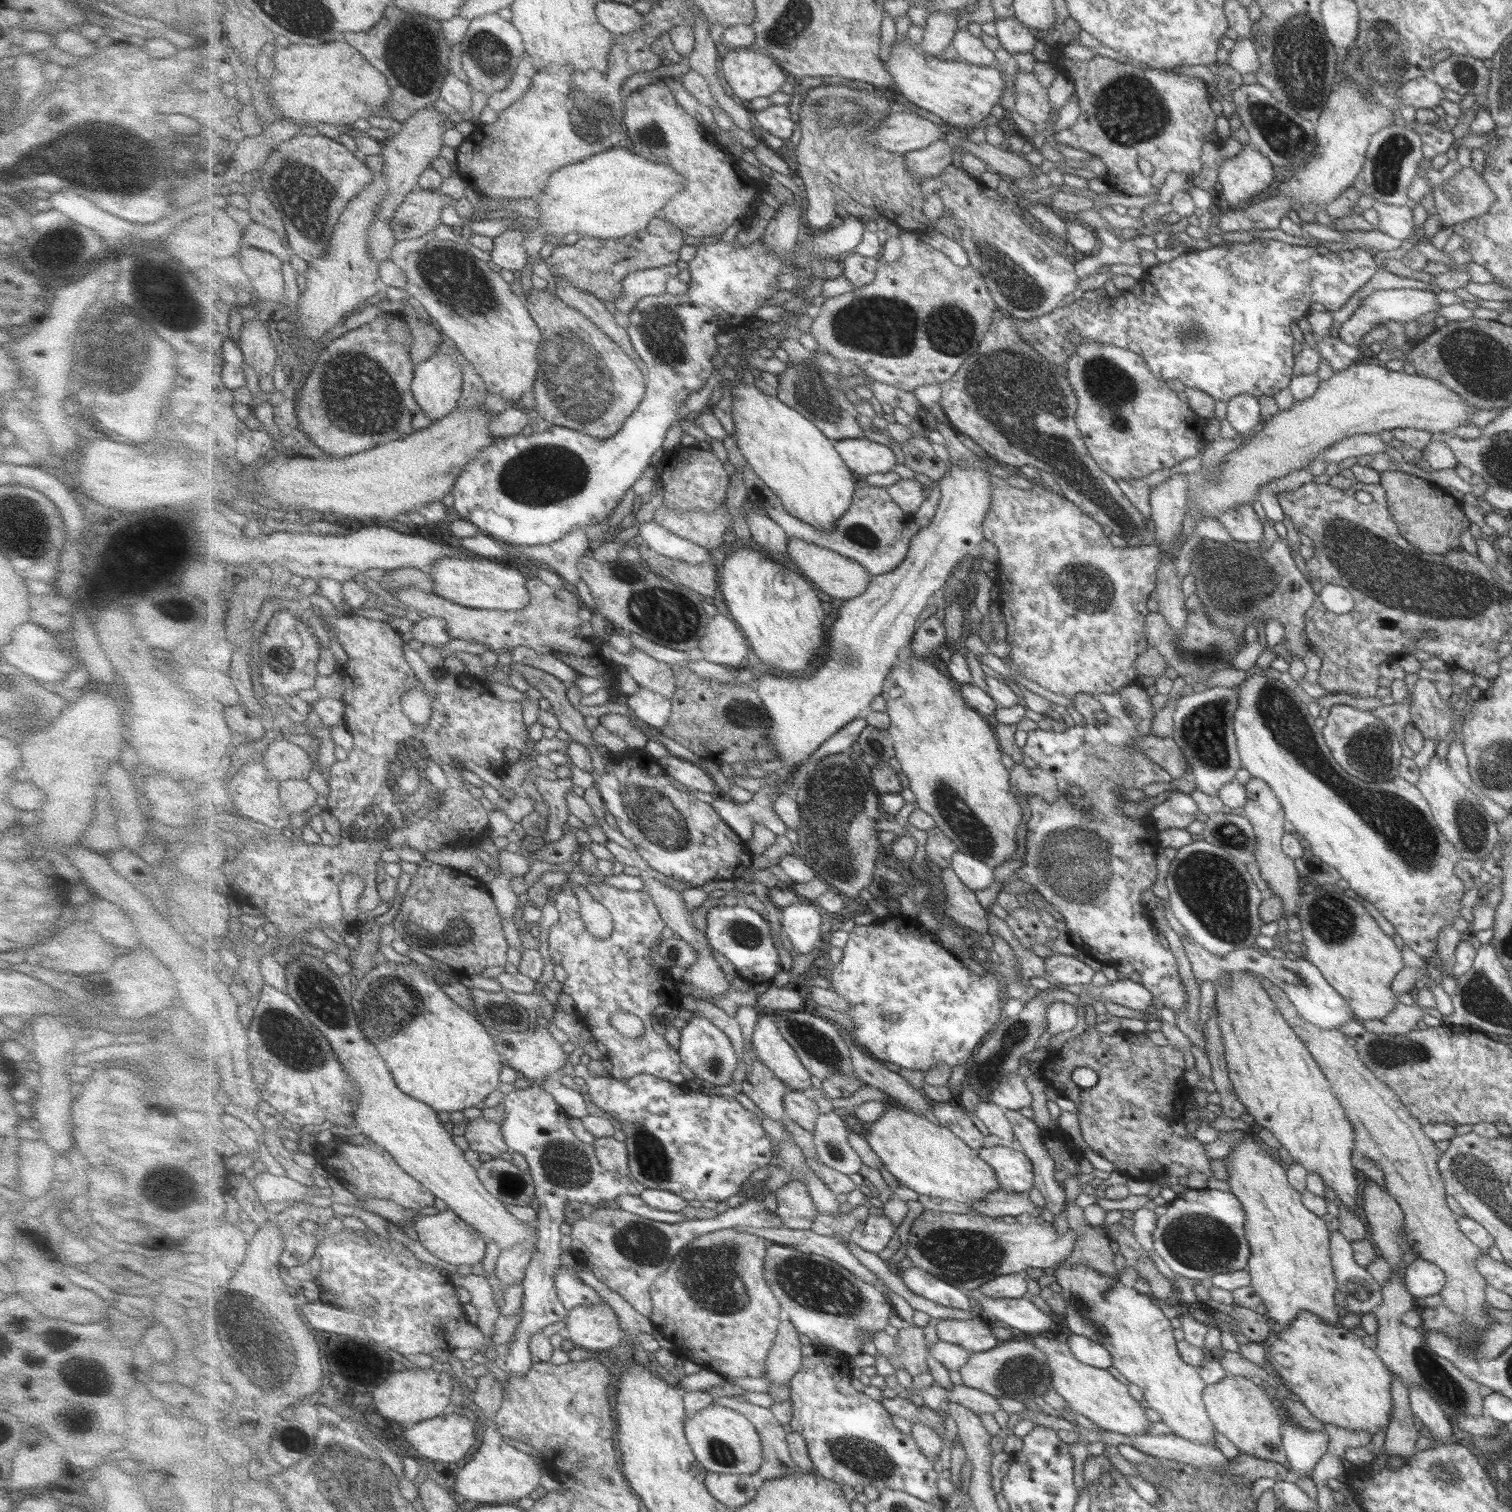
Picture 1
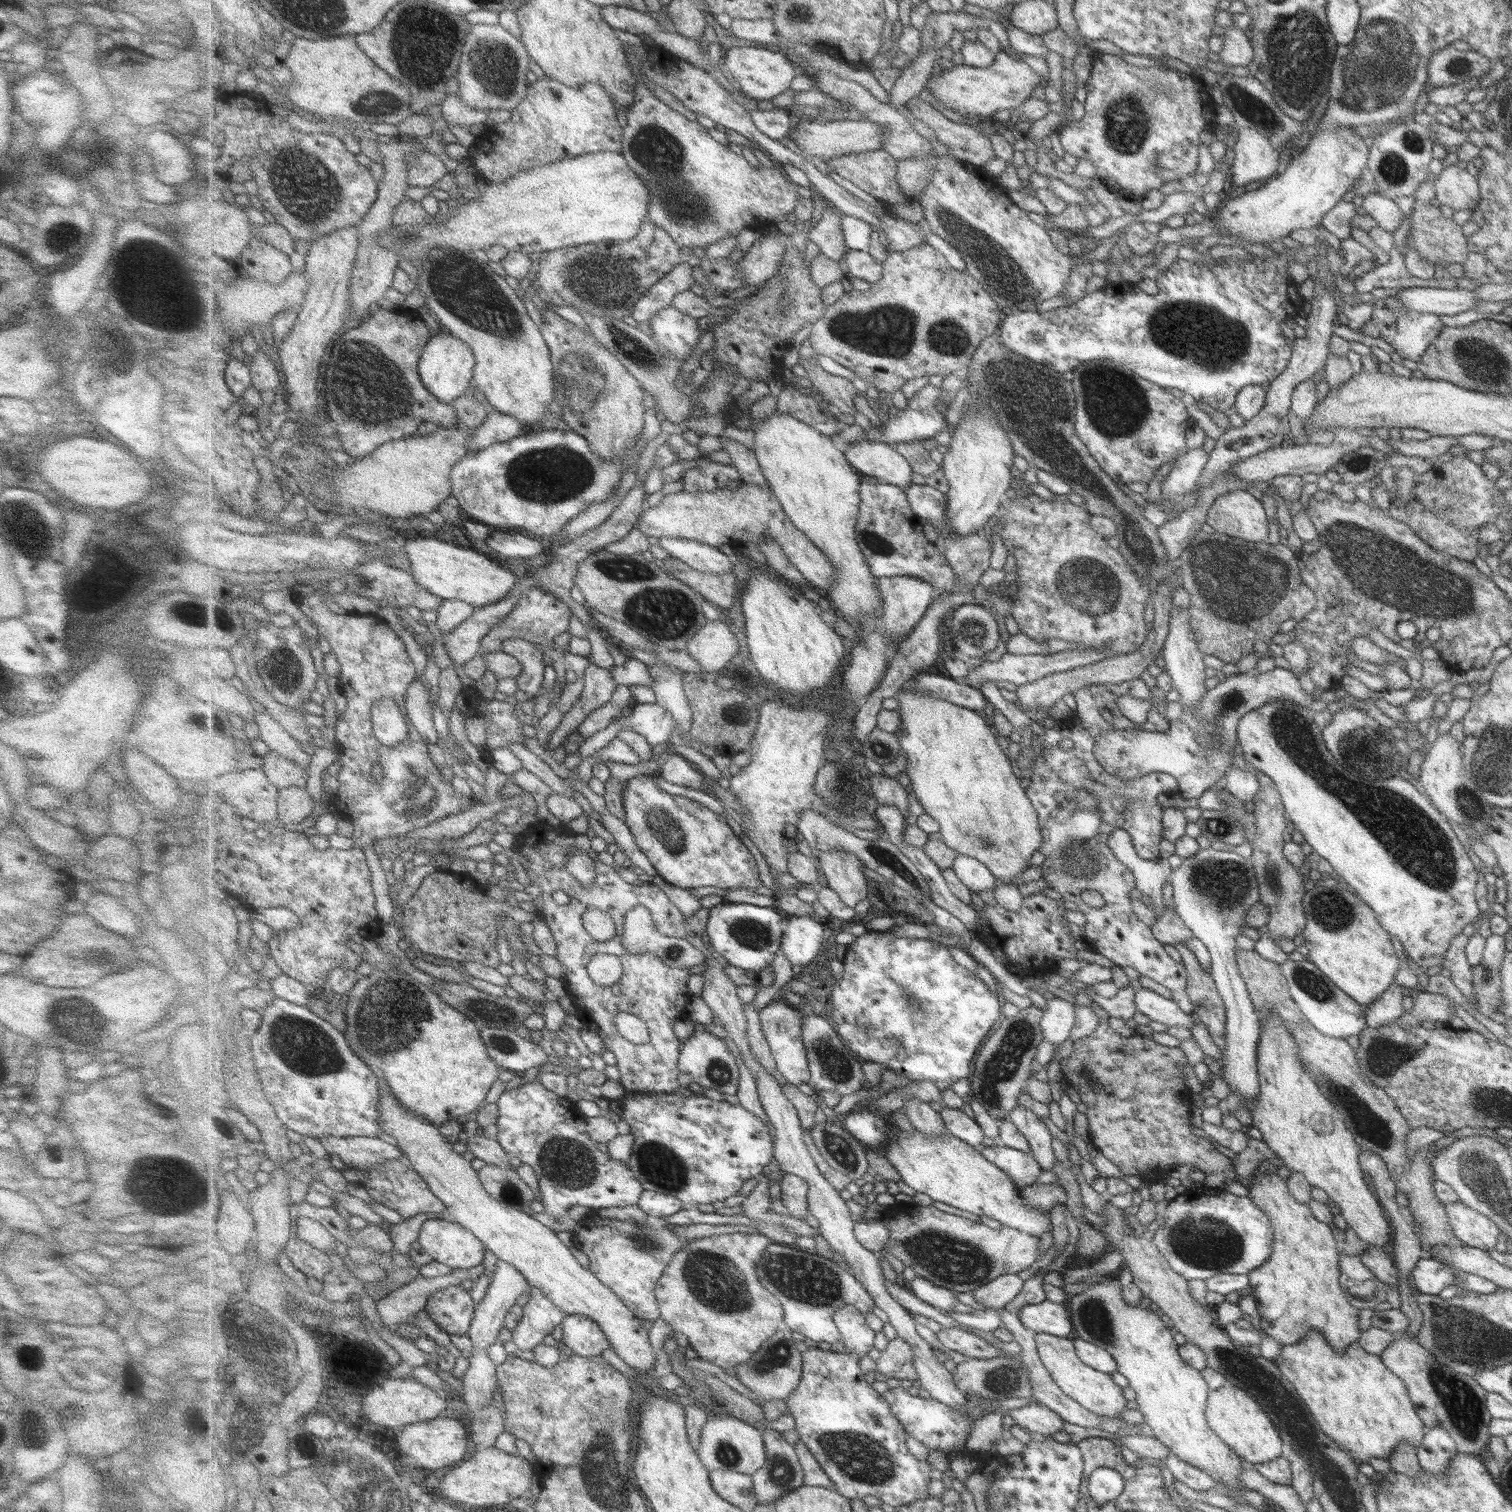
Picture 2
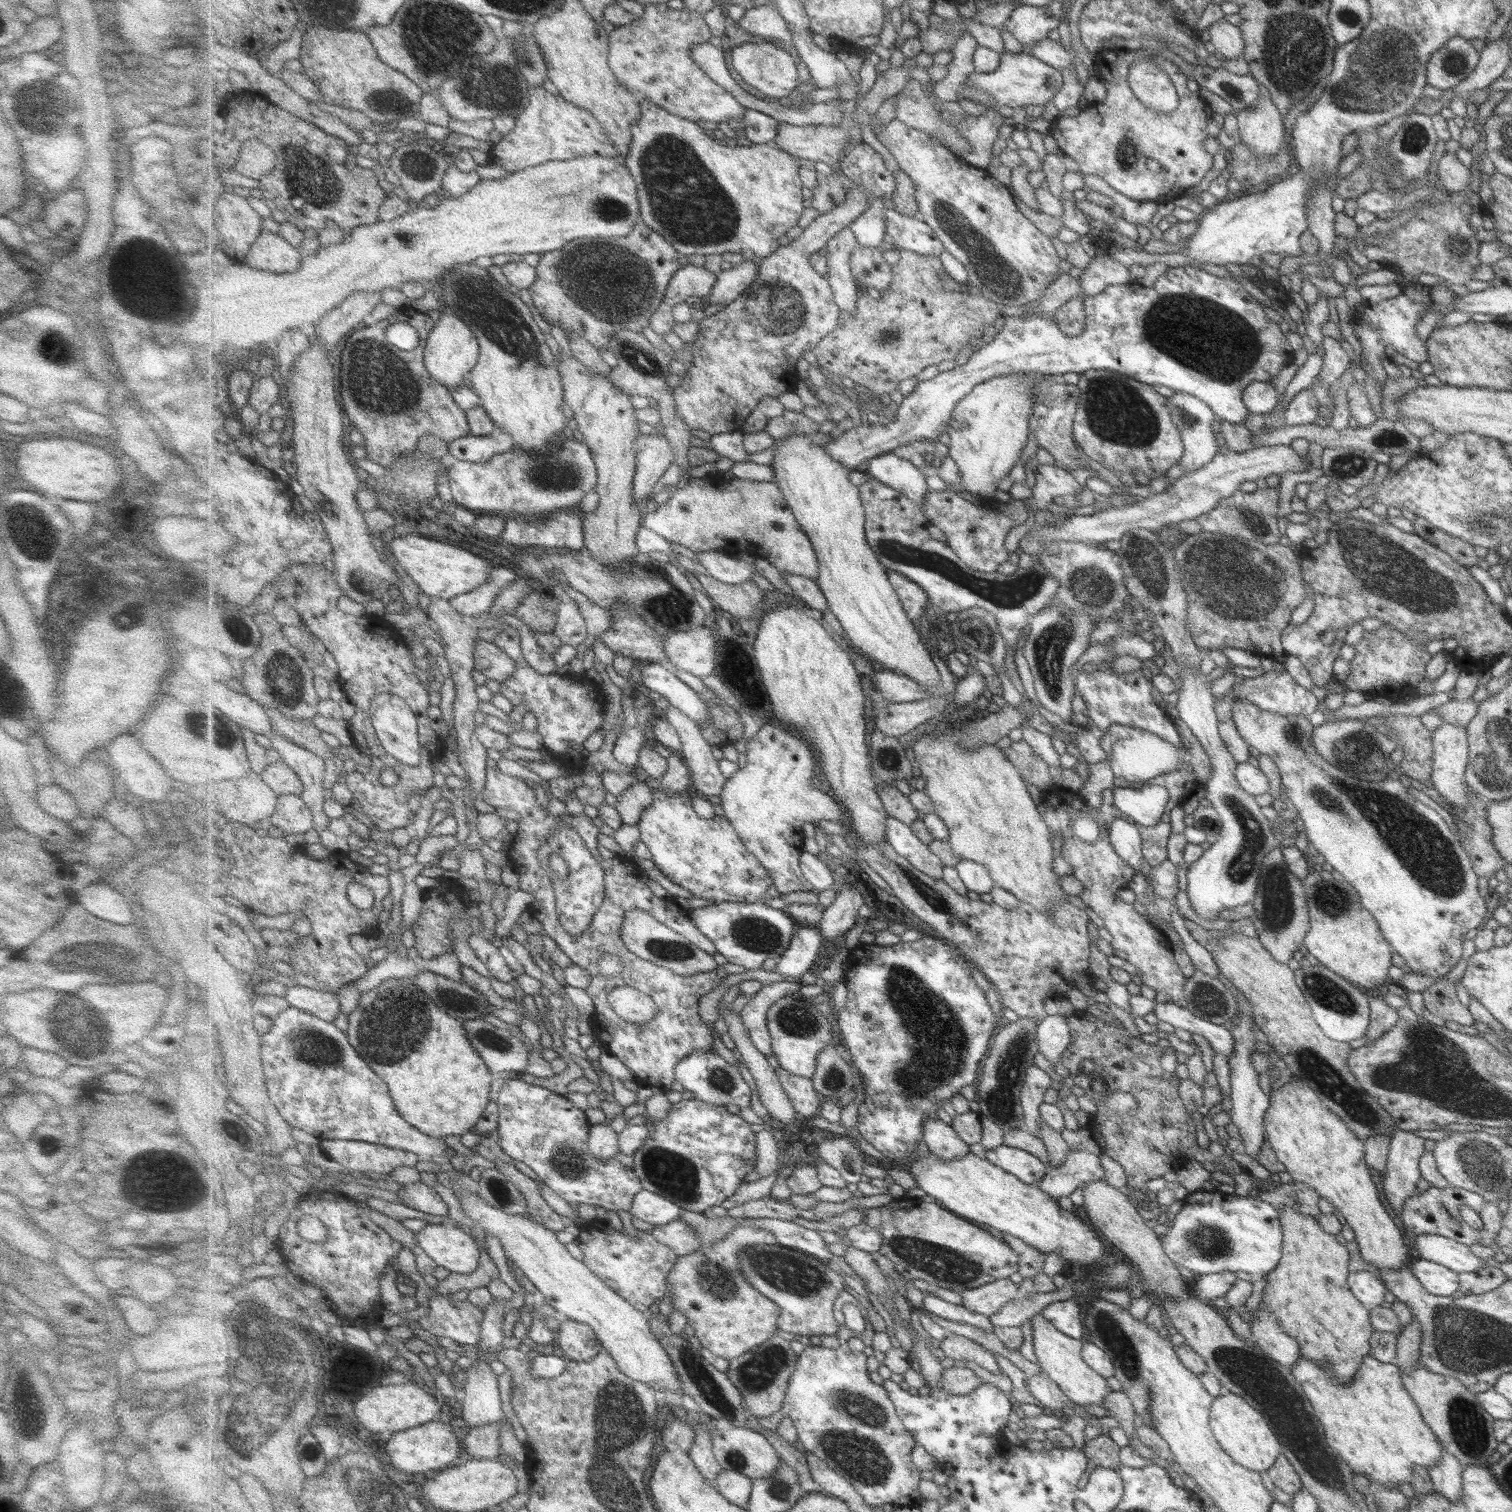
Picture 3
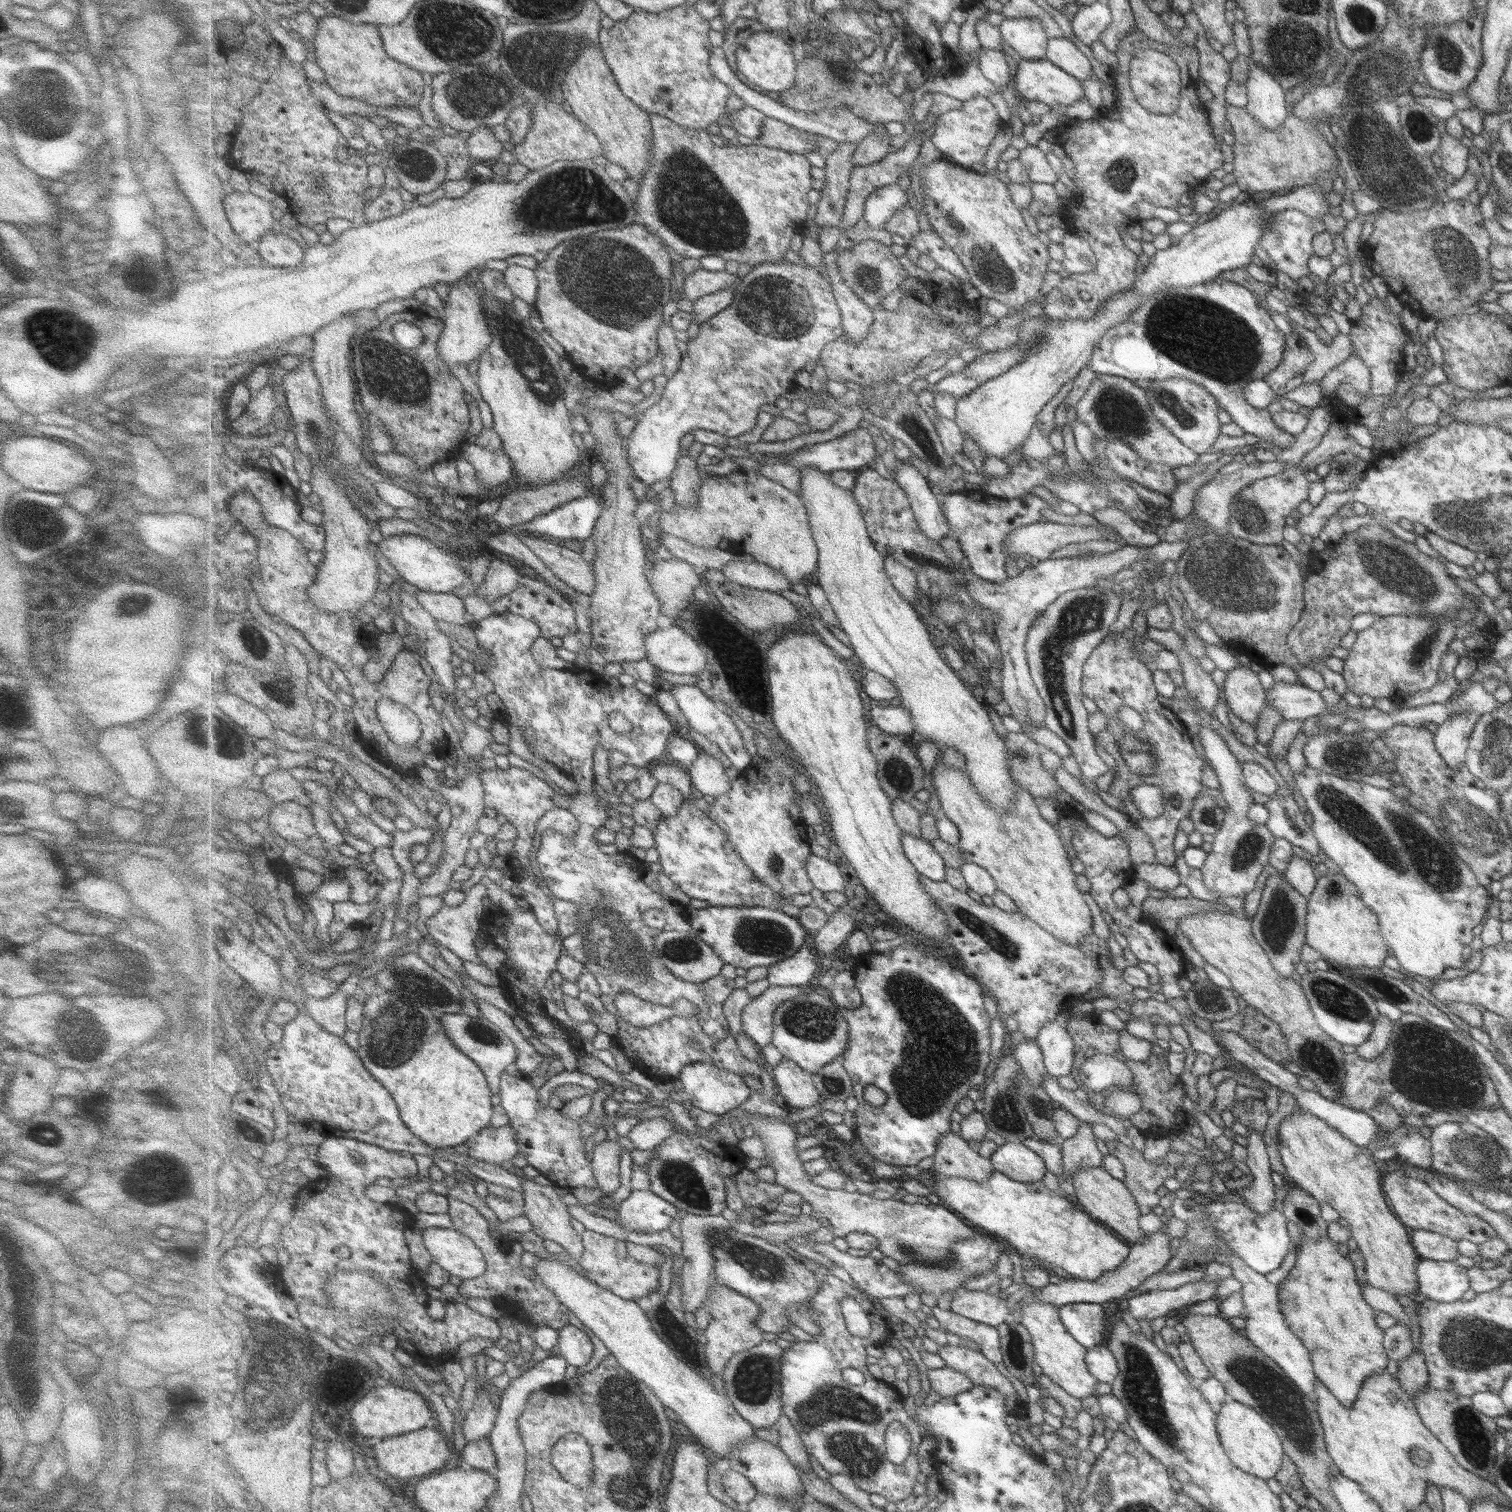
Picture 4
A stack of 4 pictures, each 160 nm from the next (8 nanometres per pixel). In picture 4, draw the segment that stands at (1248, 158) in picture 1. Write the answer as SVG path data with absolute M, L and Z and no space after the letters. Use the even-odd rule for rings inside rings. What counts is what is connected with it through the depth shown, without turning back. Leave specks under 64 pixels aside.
M1253 65L1249 76L1242 84L1246 90L1244 109L1264 129L1274 129L1286 117L1284 90L1279 83L1263 72L1263 68Z

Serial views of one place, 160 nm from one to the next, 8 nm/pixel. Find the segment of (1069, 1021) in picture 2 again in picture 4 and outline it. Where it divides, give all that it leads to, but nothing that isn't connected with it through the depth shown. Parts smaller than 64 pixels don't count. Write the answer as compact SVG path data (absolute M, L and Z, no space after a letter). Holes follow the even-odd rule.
M1057 1020L1047 1023L1035 1039L1044 1054L1046 1072L1055 1078L1069 1076L1074 1067L1074 1040Z

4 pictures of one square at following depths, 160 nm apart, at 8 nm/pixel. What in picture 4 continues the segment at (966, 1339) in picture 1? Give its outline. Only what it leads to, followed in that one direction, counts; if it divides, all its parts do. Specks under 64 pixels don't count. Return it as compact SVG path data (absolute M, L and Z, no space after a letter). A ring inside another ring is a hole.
M960 1343L945 1345L937 1350L948 1368L963 1373L973 1381L974 1386L994 1388L1005 1396L1018 1396L1015 1385L998 1370L997 1365L988 1360L978 1350L971 1350Z

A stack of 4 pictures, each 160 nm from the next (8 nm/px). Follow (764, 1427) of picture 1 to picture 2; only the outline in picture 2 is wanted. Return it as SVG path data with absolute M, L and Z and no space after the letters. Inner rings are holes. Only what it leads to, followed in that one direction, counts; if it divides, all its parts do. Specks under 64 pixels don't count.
M775 1428L763 1432L766 1440L766 1466L751 1477L759 1505L771 1505L784 1494L789 1494L804 1485L804 1468L796 1448L781 1437Z

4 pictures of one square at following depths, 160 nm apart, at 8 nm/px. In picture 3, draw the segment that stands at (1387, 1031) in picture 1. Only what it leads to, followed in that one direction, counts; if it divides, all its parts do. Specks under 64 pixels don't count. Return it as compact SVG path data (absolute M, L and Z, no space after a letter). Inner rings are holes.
M1459 959L1453 968L1441 977L1441 980L1421 991L1425 1009L1447 1022L1461 1026L1472 1026L1474 1020L1468 1008L1459 1003L1455 996L1455 981L1461 978L1467 961Z

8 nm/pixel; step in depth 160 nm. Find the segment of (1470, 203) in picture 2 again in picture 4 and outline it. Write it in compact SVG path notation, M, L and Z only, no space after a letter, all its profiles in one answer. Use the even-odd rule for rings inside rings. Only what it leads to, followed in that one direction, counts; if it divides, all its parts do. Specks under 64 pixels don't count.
M1443 131L1440 133L1440 143L1436 154L1439 155L1439 163L1436 164L1453 178L1461 178L1467 168L1467 154L1469 149L1459 142L1459 139L1451 137Z

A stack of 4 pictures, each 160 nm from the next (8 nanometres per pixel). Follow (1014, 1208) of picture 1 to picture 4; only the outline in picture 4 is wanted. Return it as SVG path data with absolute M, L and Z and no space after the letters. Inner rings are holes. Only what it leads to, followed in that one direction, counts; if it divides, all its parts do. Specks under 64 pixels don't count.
M1082 1123L1075 1136L1064 1139L1062 1153L1064 1156L1065 1172L1057 1178L1071 1182L1070 1178L1075 1169L1101 1167L1104 1155L1097 1147L1097 1136L1090 1123Z

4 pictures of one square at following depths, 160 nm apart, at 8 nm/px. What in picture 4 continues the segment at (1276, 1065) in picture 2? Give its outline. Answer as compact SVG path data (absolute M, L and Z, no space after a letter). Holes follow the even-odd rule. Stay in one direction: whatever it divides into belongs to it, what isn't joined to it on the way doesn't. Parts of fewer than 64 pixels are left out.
M1296 1106L1296 1112L1287 1115L1279 1123L1276 1138L1280 1161L1284 1168L1282 1175L1286 1182L1306 1192L1318 1203L1330 1206L1340 1218L1347 1222L1346 1230L1357 1245L1357 1251L1361 1254L1364 1263L1366 1285L1381 1289L1391 1297L1413 1298L1413 1293L1418 1293L1415 1266L1420 1259L1411 1247L1410 1231L1401 1225L1385 1200L1380 1185L1381 1177L1373 1163L1374 1158L1371 1152L1366 1148L1355 1146L1350 1140L1343 1138L1334 1128L1329 1128L1328 1124L1311 1116L1298 1106Z

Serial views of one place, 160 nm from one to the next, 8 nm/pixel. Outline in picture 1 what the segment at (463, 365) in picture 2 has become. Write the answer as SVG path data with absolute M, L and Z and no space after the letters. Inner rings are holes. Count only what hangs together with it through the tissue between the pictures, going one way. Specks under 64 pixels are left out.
M433 353L431 357L416 366L412 391L423 414L435 422L451 415L458 408L464 381L464 370L453 357Z

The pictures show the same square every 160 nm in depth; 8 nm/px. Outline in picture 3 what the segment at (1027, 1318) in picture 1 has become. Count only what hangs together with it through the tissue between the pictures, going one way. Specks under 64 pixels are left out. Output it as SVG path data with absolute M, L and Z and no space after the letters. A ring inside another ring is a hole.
M1075 1300L1051 1304L1043 1310L1041 1315L1069 1336L1077 1340L1087 1340L1083 1308Z

